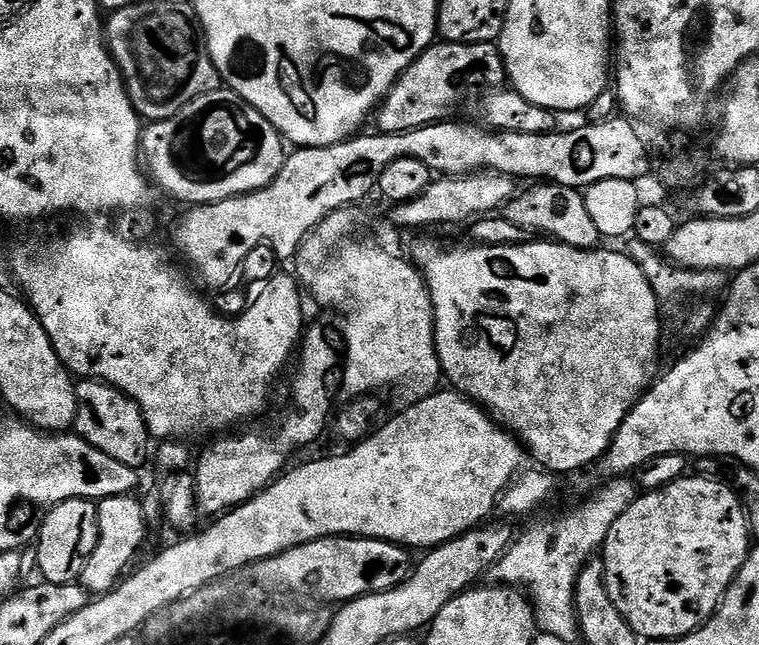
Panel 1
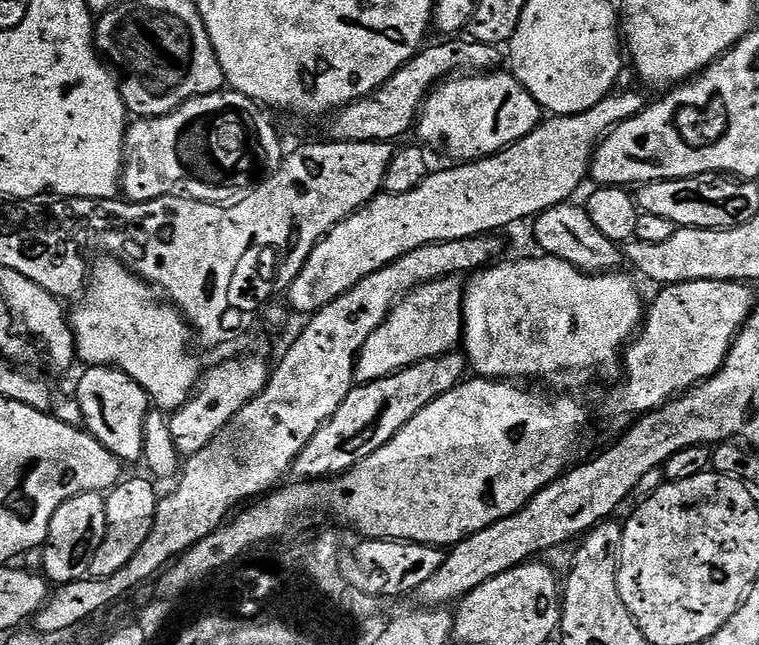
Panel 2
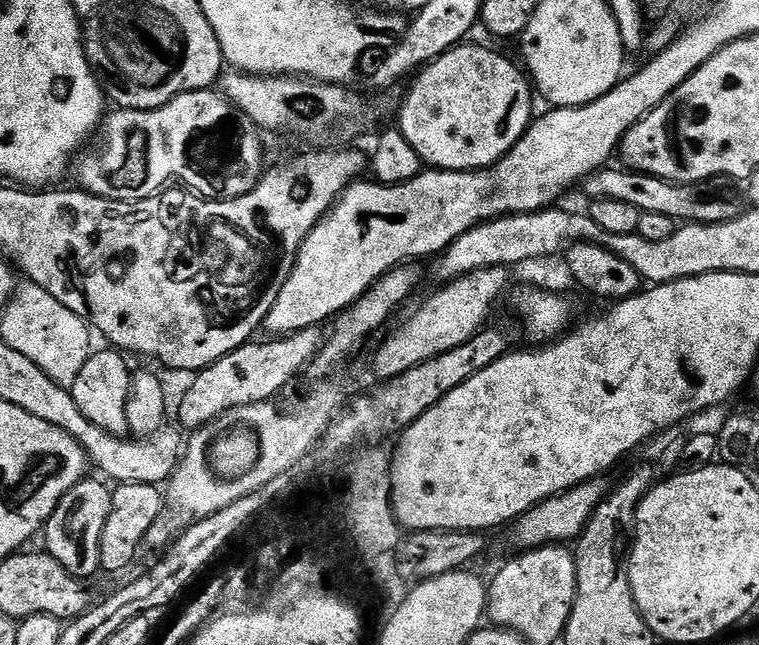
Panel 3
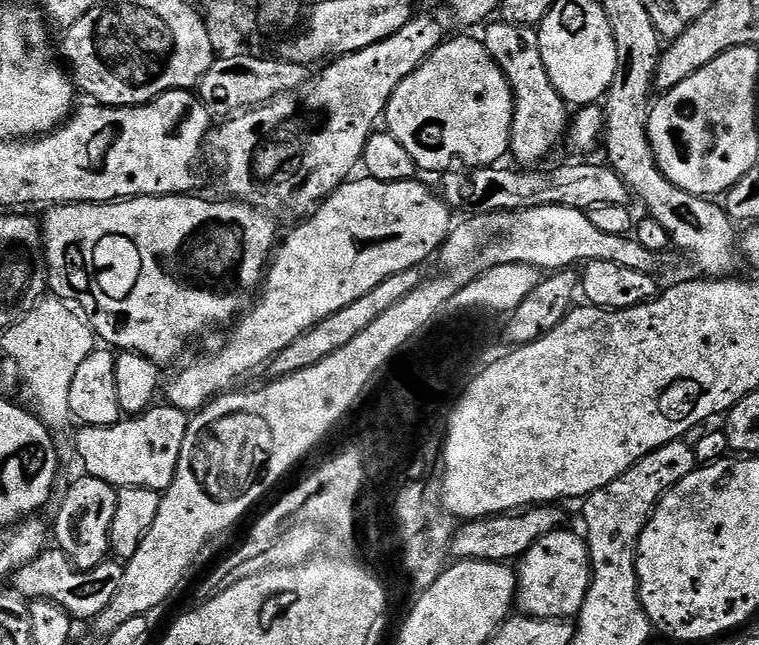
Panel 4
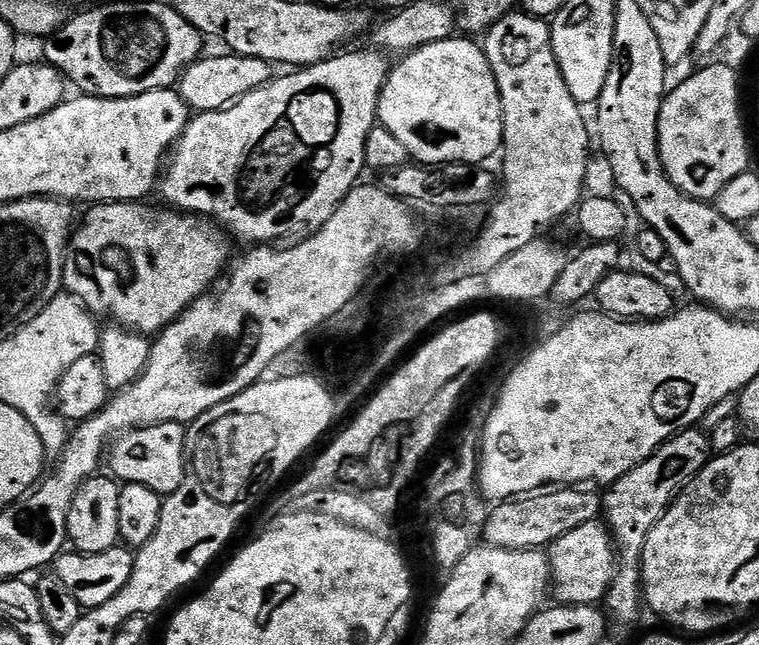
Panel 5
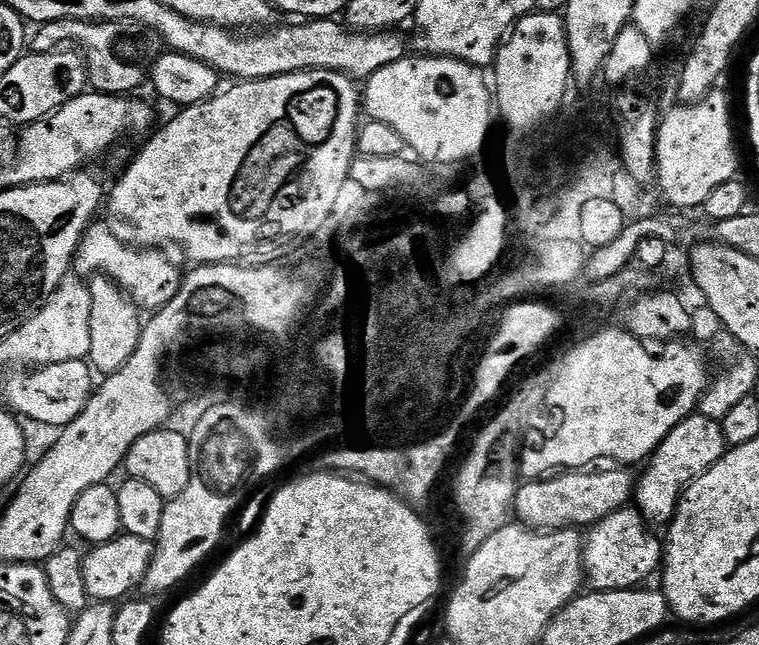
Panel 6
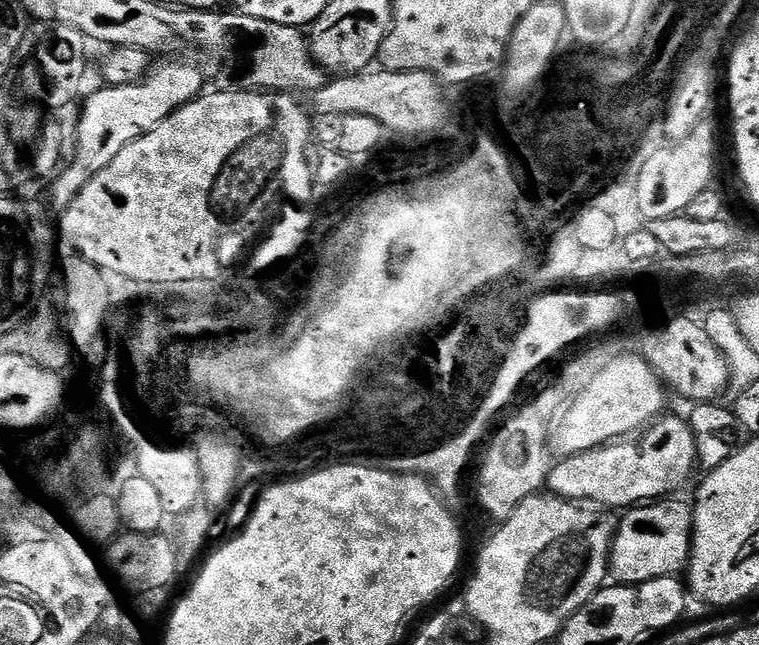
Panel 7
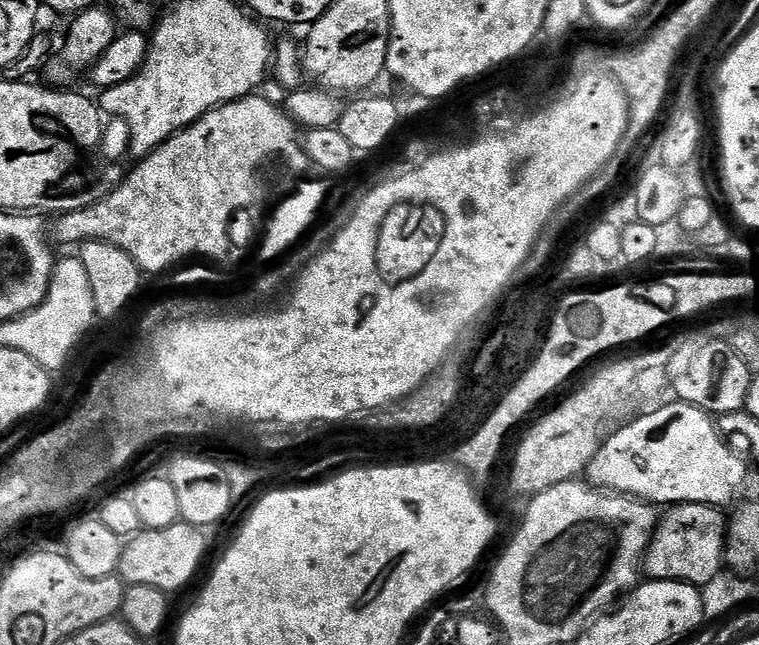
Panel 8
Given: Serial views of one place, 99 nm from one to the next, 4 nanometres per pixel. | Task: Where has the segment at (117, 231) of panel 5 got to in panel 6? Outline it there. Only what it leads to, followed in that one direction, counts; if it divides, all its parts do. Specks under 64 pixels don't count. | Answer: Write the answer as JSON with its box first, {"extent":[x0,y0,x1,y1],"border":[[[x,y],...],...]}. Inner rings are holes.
{"extent":[75,223,182,309],"border":[[[93,223],[84,233],[80,247],[76,249],[75,271],[84,278],[91,278],[97,274],[112,277],[117,286],[127,292],[128,297],[141,309],[163,308],[176,296],[182,272],[163,256],[163,251],[128,244],[123,244],[106,225]]]}

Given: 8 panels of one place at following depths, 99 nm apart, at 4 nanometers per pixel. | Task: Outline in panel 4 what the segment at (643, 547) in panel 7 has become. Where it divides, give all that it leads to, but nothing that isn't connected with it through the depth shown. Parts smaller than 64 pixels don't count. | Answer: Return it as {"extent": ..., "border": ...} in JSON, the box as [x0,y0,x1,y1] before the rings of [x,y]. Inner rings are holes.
{"extent":[518,527,592,620],"border":[[[567,527],[557,528],[546,534],[546,538],[538,538],[530,550],[518,561],[518,608],[525,616],[536,616],[539,620],[567,620],[579,617],[582,602],[586,602],[586,594],[592,581],[592,563],[588,553],[588,541],[579,531],[568,532]]]}

